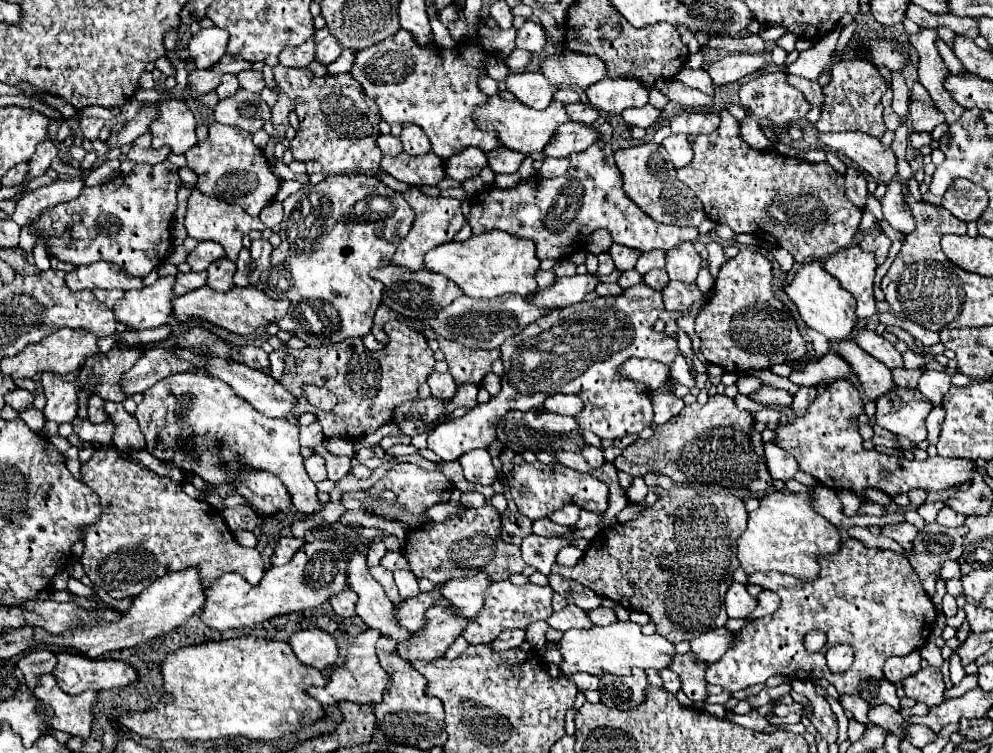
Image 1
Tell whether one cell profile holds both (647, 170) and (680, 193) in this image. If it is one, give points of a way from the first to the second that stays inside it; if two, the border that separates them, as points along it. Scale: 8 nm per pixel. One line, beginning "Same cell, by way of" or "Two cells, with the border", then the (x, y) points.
Same cell, by way of (665, 178)

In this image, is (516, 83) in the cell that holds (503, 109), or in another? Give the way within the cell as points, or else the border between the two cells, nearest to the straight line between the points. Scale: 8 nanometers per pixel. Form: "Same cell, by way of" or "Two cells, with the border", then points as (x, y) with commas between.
Two cells, with the border (516, 99), (518, 99), (522, 104), (524, 104), (525, 107), (530, 107), (536, 110), (544, 110), (544, 108), (548, 108), (548, 106), (553, 101)

